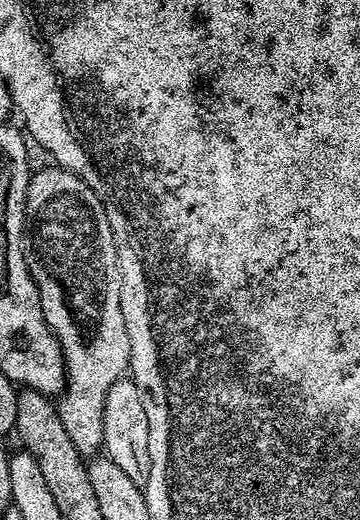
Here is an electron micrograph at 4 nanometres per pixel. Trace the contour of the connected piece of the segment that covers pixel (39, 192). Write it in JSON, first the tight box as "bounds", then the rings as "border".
{"bounds":[22,167,130,458],"border":[[[49,167],[39,172],[37,169],[30,178],[26,191],[28,235],[22,249],[38,291],[42,313],[62,347],[66,363],[66,387],[56,400],[60,422],[64,422],[72,446],[76,446],[83,458],[90,458],[102,448],[104,398],[108,398],[108,390],[127,375],[130,367],[130,339],[122,313],[122,275],[118,269],[116,242],[100,198],[76,174],[66,168]]]}

